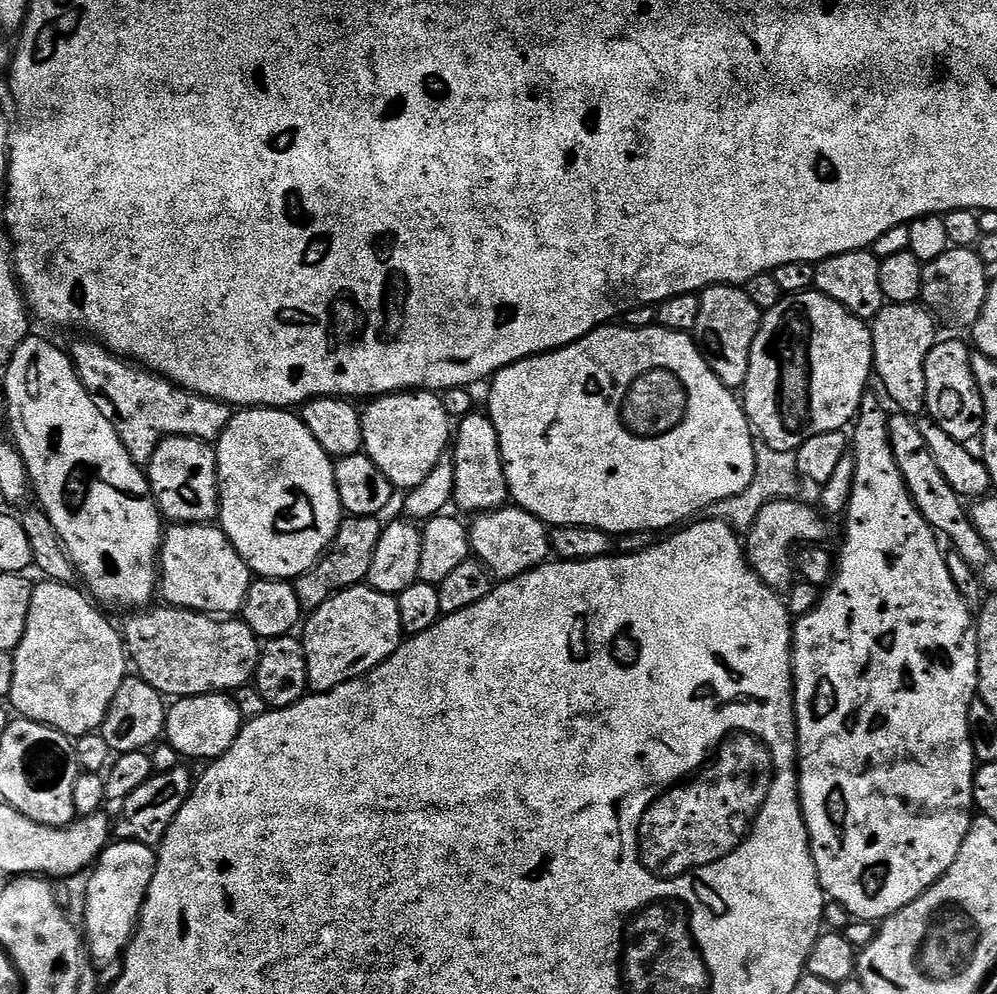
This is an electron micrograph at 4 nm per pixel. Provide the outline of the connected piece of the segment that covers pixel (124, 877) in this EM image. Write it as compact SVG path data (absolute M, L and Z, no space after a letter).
M116 840L109 843L96 860L96 873L89 878L88 889L84 892L82 932L86 937L87 955L97 965L115 965L123 957L136 931L136 925L140 922L140 911L144 909L148 887L156 873L156 858L157 853L149 845L133 840Z

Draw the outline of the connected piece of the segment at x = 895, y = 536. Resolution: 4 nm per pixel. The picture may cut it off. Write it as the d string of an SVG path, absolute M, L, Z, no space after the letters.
M872 394L865 395L850 432L850 452L855 457L856 469L846 511L848 521L844 524L844 545L840 548L840 557L835 557L834 575L823 589L820 599L808 613L795 621L792 630L792 694L796 698L798 787L816 873L828 900L837 900L857 921L875 922L883 922L898 910L910 906L910 902L917 900L926 889L934 886L934 882L944 877L950 866L954 866L954 858L958 858L958 850L962 850L962 842L974 819L972 777L978 767L968 729L968 711L973 700L977 699L980 687L974 612L954 584L947 569L946 552L944 548L940 549L941 541L937 533L914 506L912 495L898 470L898 462L894 462L894 450L888 441L888 418L889 413L880 409L879 402Z

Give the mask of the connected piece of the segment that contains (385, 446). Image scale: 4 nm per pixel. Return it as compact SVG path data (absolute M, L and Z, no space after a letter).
M423 390L394 392L390 396L375 397L369 404L372 405L363 409L360 418L364 435L363 451L376 463L378 470L386 474L393 489L411 490L422 486L422 482L430 475L430 470L434 470L434 466L438 466L440 459L449 451L454 436L453 421L446 414L439 395Z

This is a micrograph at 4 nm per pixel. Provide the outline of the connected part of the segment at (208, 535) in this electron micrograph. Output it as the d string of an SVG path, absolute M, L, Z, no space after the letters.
M173 523L172 528L163 533L160 542L160 555L158 557L158 592L162 597L164 595L163 603L174 608L185 608L191 612L203 612L205 614L219 614L221 617L228 618L233 614L239 613L243 609L244 603L247 600L247 594L254 581L254 574L246 566L244 559L238 554L238 550L234 550L234 546L228 540L228 535L224 533L224 529L212 524L177 524Z

